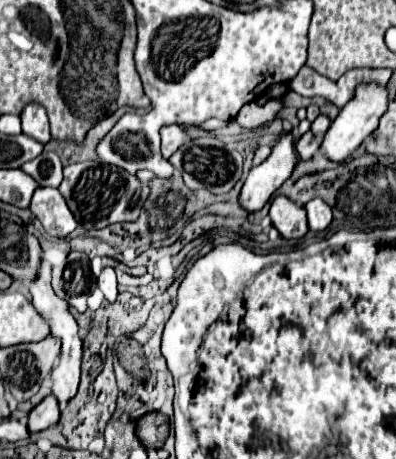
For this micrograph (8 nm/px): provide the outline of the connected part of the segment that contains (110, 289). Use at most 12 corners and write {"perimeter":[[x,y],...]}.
{"perimeter":[[102,268],[98,288],[108,302],[118,296],[114,268]]}

